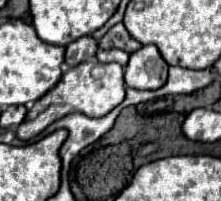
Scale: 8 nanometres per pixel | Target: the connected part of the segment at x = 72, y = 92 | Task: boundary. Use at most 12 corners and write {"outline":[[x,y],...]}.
{"outline":[[95,60],[69,68],[17,128],[31,140],[81,112],[105,116],[125,98],[123,68]]}

